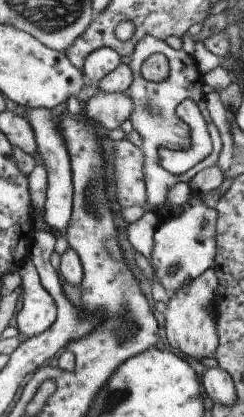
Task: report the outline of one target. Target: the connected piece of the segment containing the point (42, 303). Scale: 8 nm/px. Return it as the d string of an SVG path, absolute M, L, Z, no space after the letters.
M27 259L20 268L23 280L23 307L16 314L17 329L27 339L40 336L58 320L58 302L39 280L33 260Z

